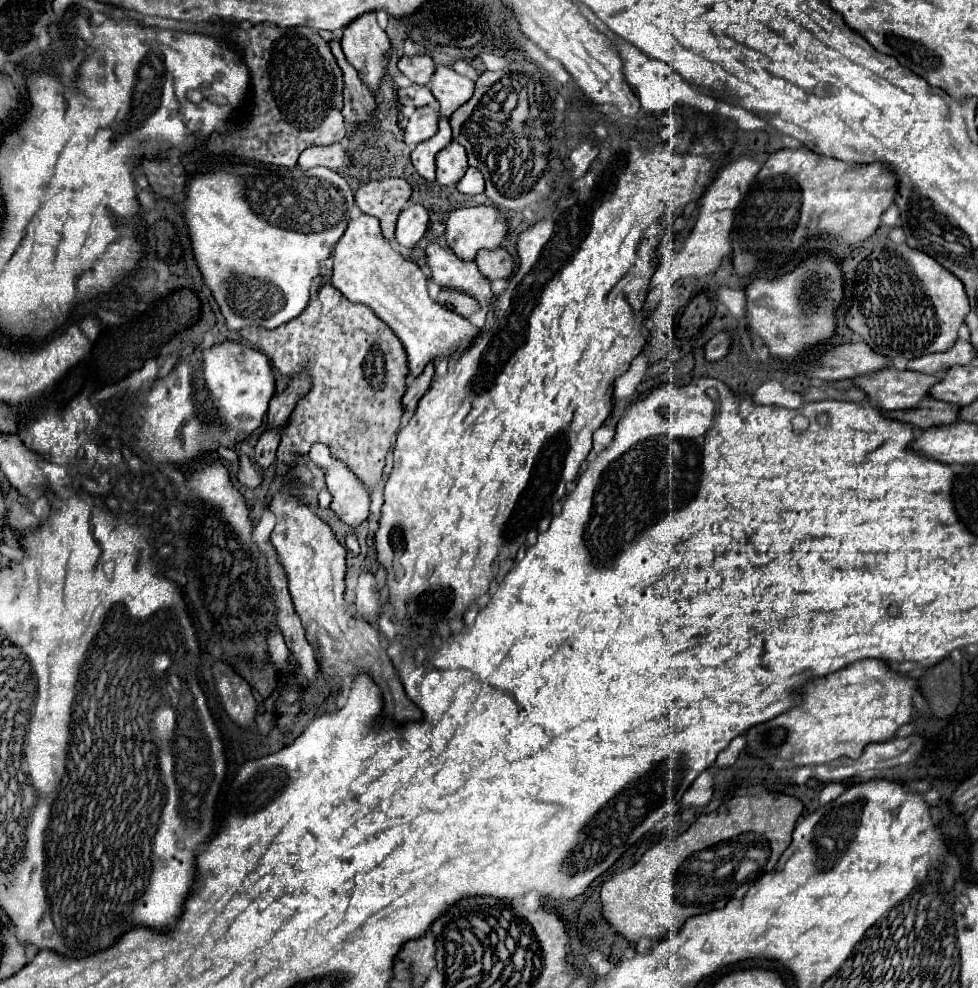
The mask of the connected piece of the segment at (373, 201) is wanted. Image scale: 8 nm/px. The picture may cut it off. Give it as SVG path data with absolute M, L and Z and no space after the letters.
M382 178L360 184L354 192L356 206L380 220L382 234L388 242L394 240L396 218L406 206L412 186L404 178Z

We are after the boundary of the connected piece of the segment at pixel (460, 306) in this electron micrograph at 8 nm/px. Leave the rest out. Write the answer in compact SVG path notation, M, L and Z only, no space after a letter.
M440 290L438 294L438 302L450 310L454 310L456 314L470 318L474 312L480 310L480 306L476 304L476 300L472 300L470 296L464 296L460 292L448 292L448 290Z

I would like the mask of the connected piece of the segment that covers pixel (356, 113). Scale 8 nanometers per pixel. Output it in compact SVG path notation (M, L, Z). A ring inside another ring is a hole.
M332 40L330 50L332 50L338 66L342 68L342 74L344 74L344 92L342 92L344 108L342 108L342 114L344 114L348 128L352 128L352 126L356 126L356 124L360 124L362 120L368 118L370 110L376 106L374 96L368 90L368 86L360 80L356 68L344 58L340 42Z

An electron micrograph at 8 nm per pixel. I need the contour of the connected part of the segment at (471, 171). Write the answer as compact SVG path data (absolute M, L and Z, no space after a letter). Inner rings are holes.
M468 168L466 174L462 176L462 180L456 184L456 188L462 192L462 194L482 194L484 192L484 178L480 174L480 170L476 168Z

